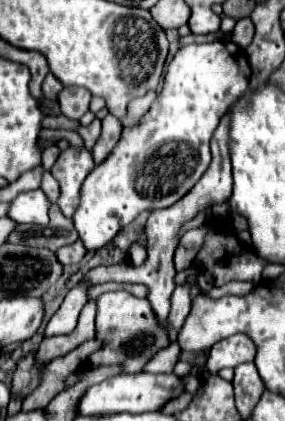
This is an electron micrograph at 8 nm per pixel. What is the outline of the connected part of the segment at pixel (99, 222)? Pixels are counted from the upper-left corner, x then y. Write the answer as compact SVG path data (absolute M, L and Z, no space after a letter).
M217 40L209 44L189 44L181 48L165 72L163 90L155 98L145 118L137 126L125 128L113 154L101 164L97 164L91 174L85 178L81 188L81 204L73 216L73 224L83 240L85 248L99 250L115 238L115 234L129 226L141 212L151 212L157 208L169 208L181 200L205 174L211 162L209 140L229 106L241 98L247 90L247 80L251 70L247 66L247 54L243 48L237 48L231 40Z

